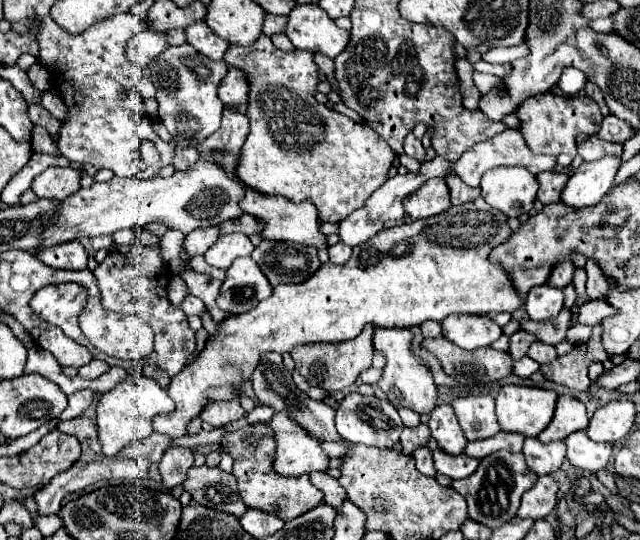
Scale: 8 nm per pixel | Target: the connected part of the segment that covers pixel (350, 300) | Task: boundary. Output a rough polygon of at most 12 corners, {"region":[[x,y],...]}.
{"region":[[475,199],[381,229],[345,265],[217,325],[169,383],[183,437],[261,357],[523,307]]}

